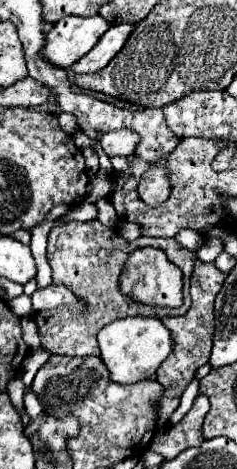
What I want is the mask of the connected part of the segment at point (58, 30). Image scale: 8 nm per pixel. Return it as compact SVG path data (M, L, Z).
M66 16L56 22L50 32L46 32L40 56L52 66L68 68L72 62L90 52L108 28L110 24L102 16Z

